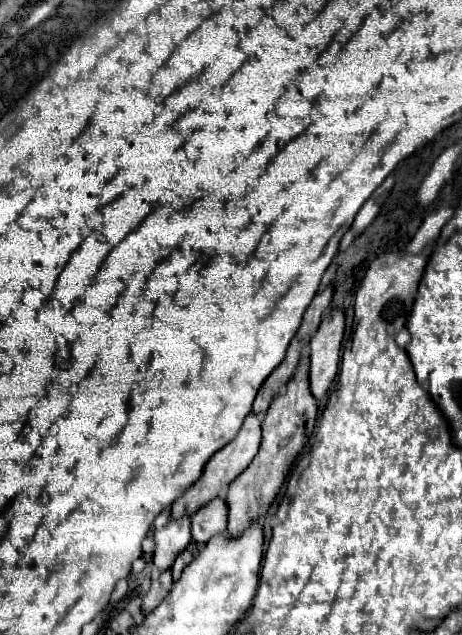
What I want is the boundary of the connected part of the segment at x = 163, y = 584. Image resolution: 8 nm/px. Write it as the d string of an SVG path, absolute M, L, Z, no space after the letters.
M158 577L158 581L154 579L150 591L148 591L146 597L144 597L142 611L146 613L146 611L152 611L154 607L158 607L158 603L166 597L166 591L170 591L170 585L172 585L172 581L162 581L160 577Z

